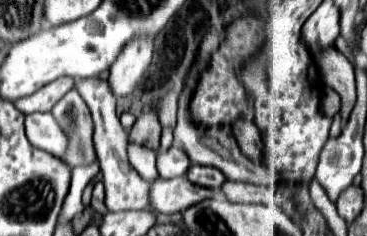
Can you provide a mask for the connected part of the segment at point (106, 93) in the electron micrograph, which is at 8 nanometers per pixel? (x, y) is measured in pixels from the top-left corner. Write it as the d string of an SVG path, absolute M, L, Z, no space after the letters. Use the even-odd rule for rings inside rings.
M89 77L87 81L75 83L75 89L85 99L87 107L91 109L93 123L95 123L95 151L103 173L105 183L105 205L109 211L131 211L131 209L147 209L149 207L149 183L139 177L139 173L131 167L127 159L127 131L121 127L119 117L115 113L115 95L107 81L99 77Z

